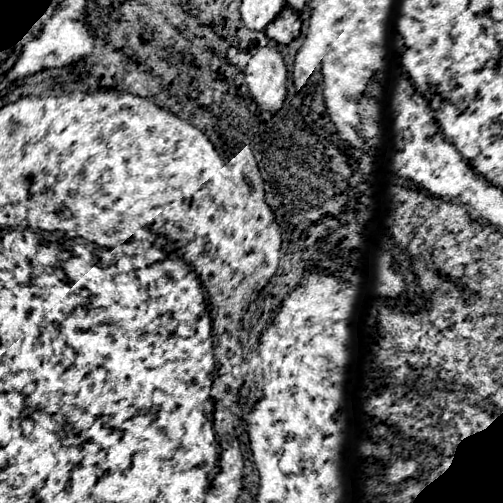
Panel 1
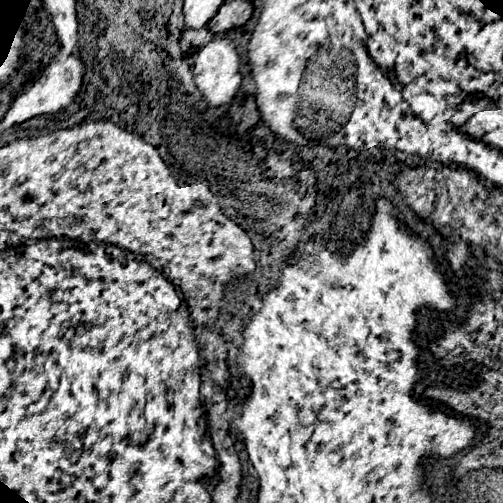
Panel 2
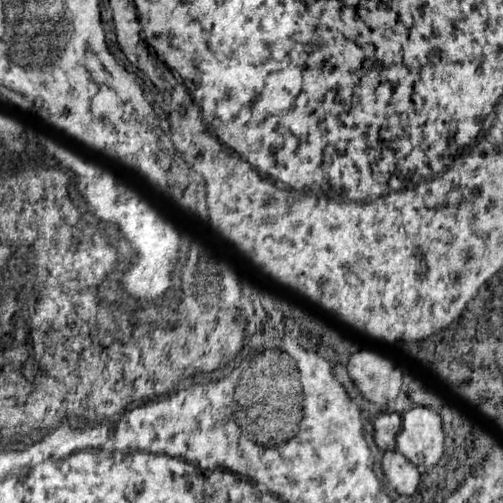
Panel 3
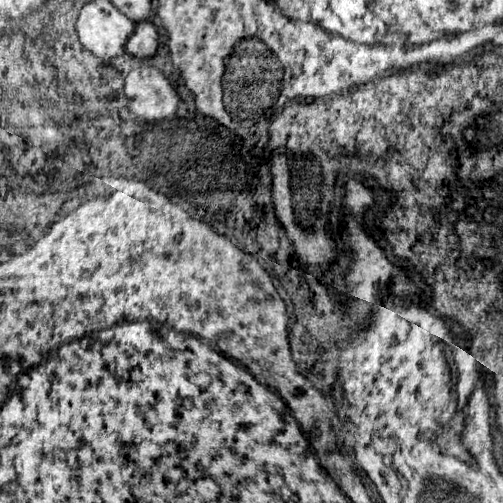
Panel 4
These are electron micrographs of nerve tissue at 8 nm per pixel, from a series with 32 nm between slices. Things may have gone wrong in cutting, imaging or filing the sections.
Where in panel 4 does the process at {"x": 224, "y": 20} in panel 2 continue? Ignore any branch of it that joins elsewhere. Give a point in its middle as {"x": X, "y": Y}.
{"x": 142, "y": 44}

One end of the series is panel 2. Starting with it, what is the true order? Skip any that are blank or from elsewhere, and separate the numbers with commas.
2, 1, 3, 4

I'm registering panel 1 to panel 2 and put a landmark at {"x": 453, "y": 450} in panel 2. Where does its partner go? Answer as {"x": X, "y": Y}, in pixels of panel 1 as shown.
{"x": 402, "y": 480}

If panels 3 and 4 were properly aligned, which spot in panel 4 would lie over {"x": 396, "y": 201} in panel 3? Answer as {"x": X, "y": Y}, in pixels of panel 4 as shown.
{"x": 104, "y": 320}

